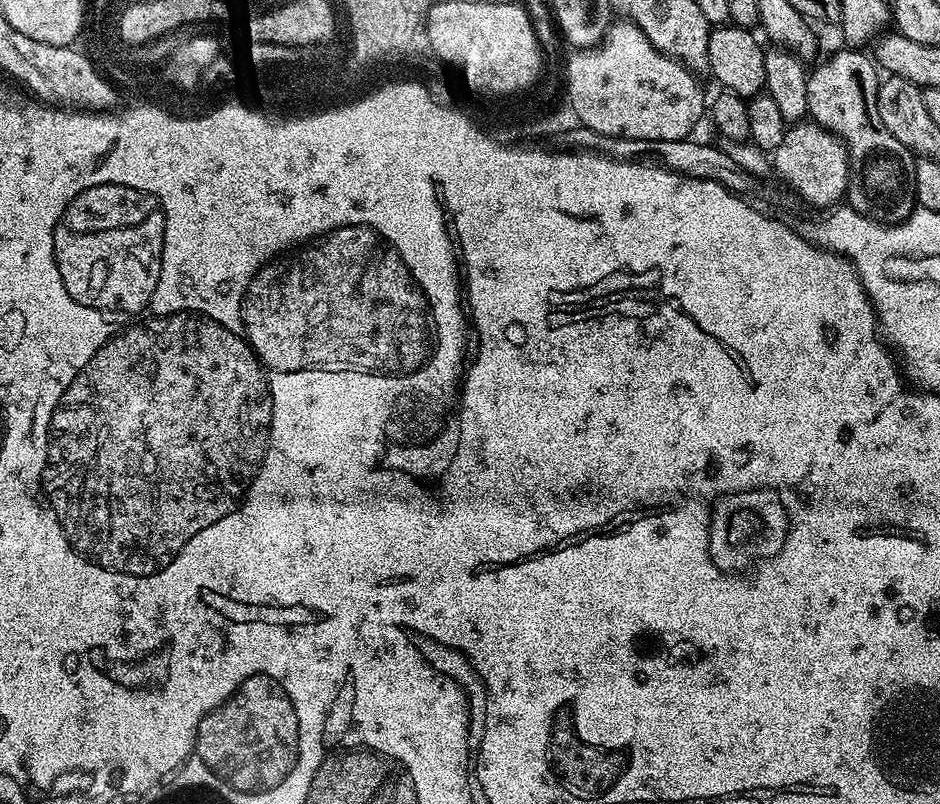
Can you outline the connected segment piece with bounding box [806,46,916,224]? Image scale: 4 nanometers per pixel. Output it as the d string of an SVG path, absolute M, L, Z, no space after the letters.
M844 46L841 52L834 53L825 64L819 64L815 65L816 69L813 67L809 71L806 82L808 116L828 132L833 132L848 147L847 203L862 215L886 224L907 220L914 211L914 189L909 174L916 169L916 160L913 151L902 142L898 142L879 118L876 92L879 90L882 76L875 59L869 53L867 56L864 50L853 50L851 47Z

